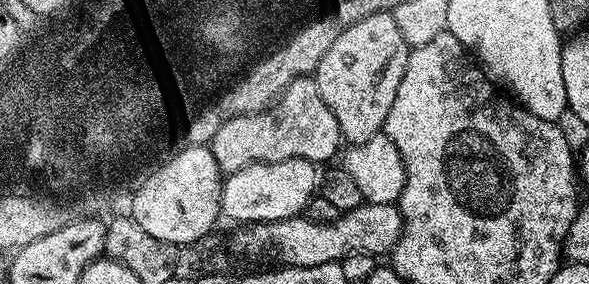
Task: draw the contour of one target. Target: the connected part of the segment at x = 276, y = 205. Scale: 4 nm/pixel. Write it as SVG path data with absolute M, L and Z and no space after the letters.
M292 157L286 161L255 162L246 168L233 170L223 179L220 193L221 213L244 224L257 222L277 222L282 219L299 217L312 194L318 188L320 174L317 165L302 157Z

